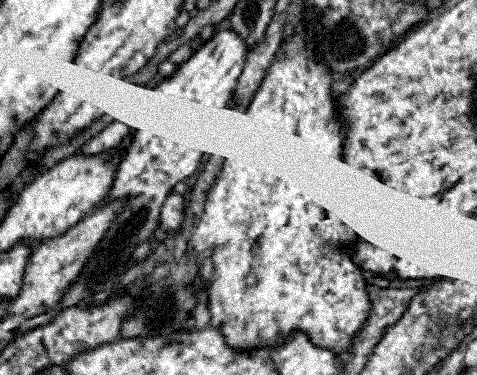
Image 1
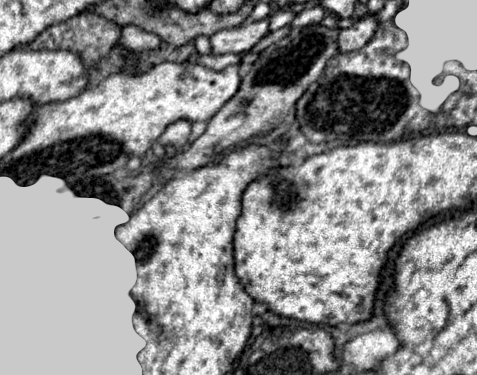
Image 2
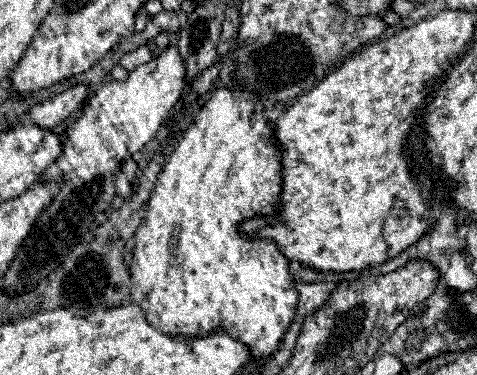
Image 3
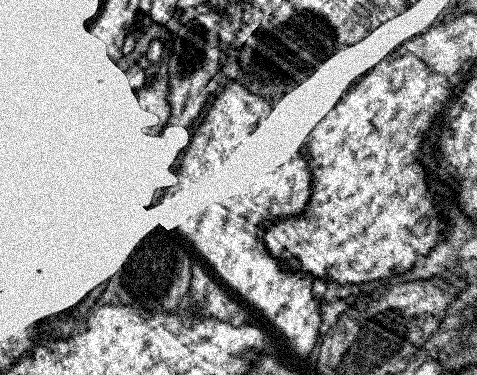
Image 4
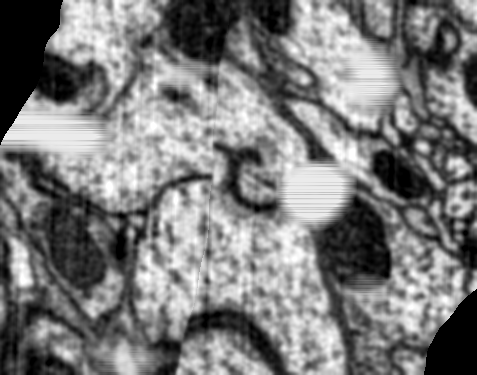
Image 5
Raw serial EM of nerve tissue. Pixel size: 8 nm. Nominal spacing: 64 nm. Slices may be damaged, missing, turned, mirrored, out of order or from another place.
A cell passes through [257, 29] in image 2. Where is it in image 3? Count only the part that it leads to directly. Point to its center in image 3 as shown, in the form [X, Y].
[140, 57]

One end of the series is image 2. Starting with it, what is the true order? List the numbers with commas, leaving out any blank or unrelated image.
2, 5, 4, 3, 1

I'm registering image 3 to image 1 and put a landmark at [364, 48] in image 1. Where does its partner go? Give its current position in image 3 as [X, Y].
[309, 69]

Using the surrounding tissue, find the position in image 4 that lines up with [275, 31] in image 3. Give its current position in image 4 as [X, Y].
[298, 12]

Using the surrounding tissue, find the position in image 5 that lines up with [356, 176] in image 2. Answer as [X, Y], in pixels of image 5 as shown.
[289, 251]

